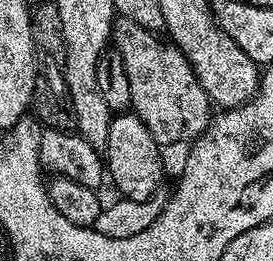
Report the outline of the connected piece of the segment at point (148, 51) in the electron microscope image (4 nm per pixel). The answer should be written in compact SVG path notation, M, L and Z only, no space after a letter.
M120 18L112 25L110 40L122 58L122 66L126 66L126 78L130 78L131 111L150 130L157 144L188 146L208 129L214 108L187 58L175 44L160 38L138 26L138 22Z

